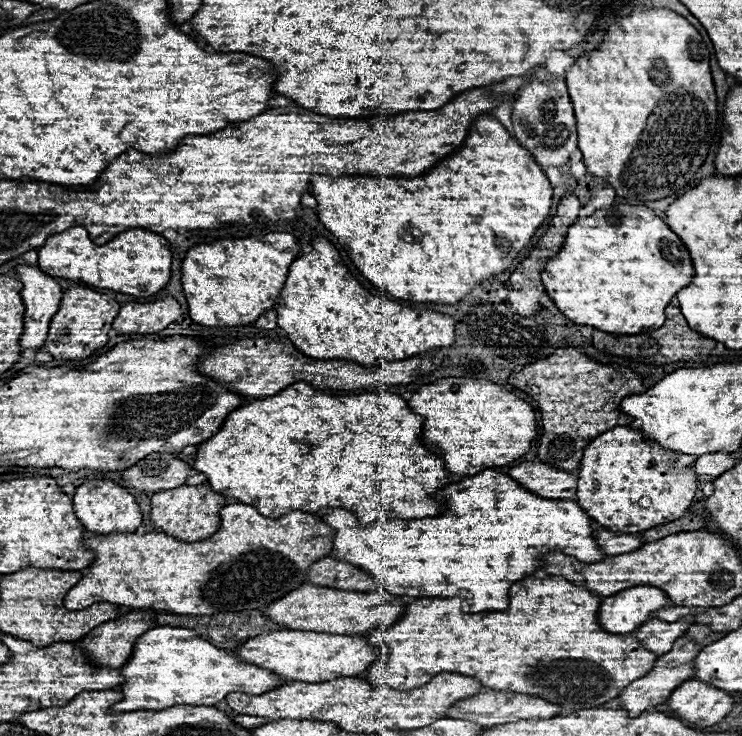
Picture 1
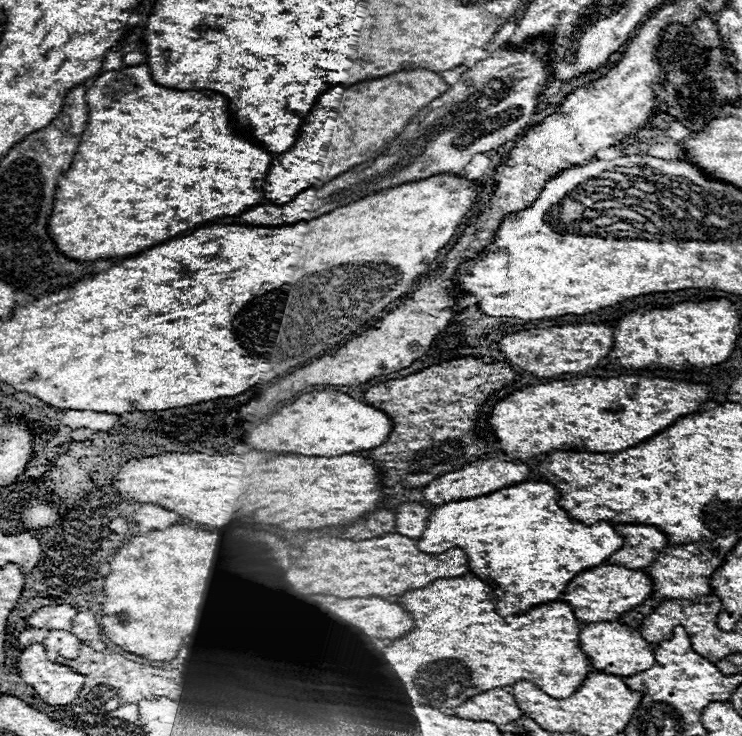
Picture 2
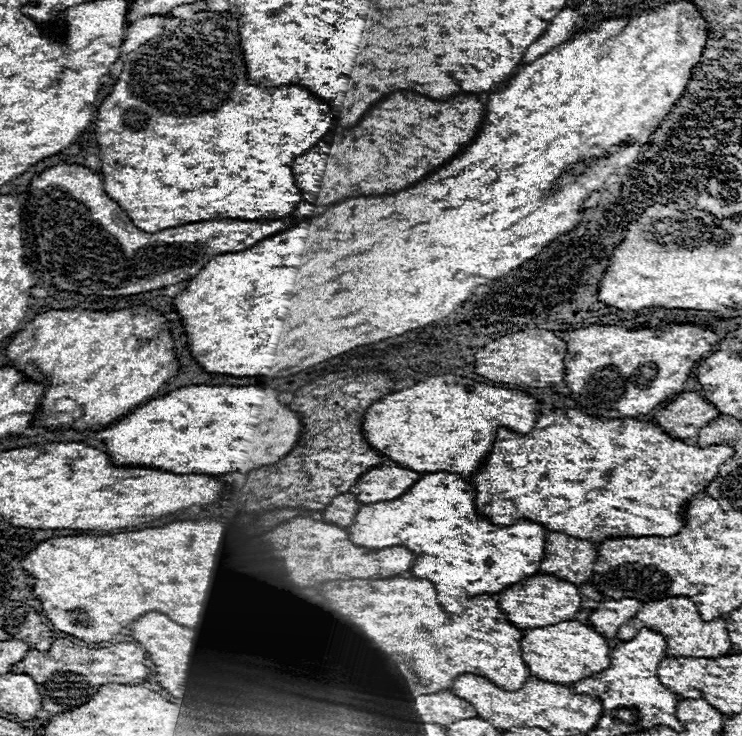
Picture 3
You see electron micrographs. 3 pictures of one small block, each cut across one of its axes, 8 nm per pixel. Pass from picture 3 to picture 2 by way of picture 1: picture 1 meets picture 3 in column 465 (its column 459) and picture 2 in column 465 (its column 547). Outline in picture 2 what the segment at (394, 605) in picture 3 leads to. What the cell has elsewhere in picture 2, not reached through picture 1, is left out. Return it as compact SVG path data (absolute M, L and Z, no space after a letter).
M476 576L438 578L424 588L404 592L396 598L396 602L412 614L414 632L390 640L382 656L404 684L404 690L412 702L434 706L438 710L450 710L470 696L492 688L512 686L518 680L528 680L536 684L552 698L568 698L584 682L586 674L594 670L578 644L580 624L576 622L572 608L564 602L548 602L542 606L534 606L524 614L500 618L494 612L492 588Z

